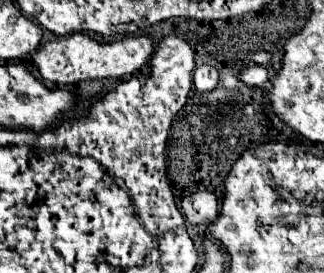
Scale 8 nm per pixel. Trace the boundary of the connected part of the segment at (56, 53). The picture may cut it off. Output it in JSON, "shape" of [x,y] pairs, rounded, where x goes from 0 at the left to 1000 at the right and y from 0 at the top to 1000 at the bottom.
{"shape":[[[219,125],[127,168],[102,198],[102,227],[120,242],[120,264],[139,293],[176,308],[238,308],[244,293],[275,286],[373,286],[386,271],[404,271],[454,234],[472,205],[472,183],[472,139],[454,125],[327,161],[287,147],[269,125]]]}

